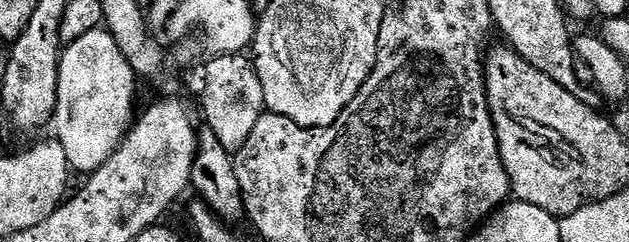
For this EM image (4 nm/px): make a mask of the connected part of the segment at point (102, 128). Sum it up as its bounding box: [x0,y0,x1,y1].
[51,29,139,172]

